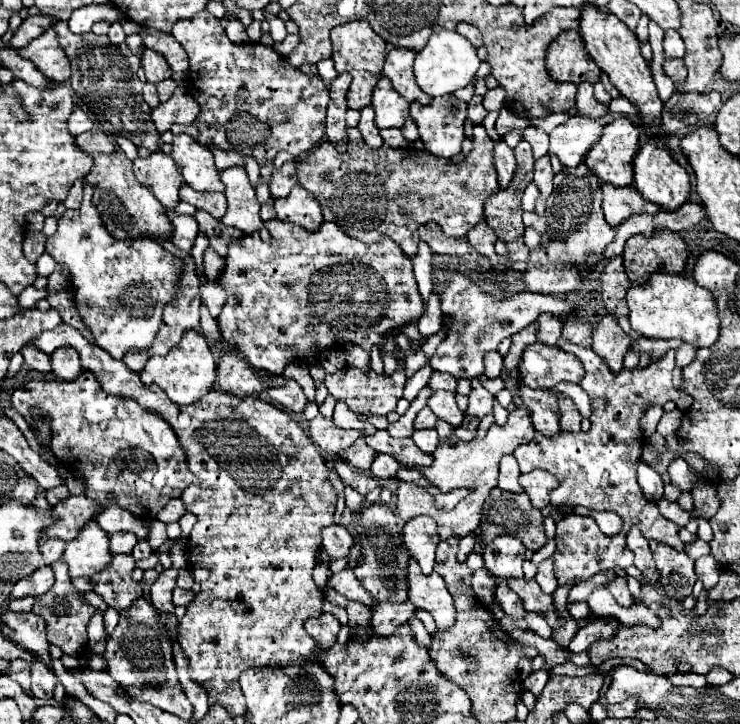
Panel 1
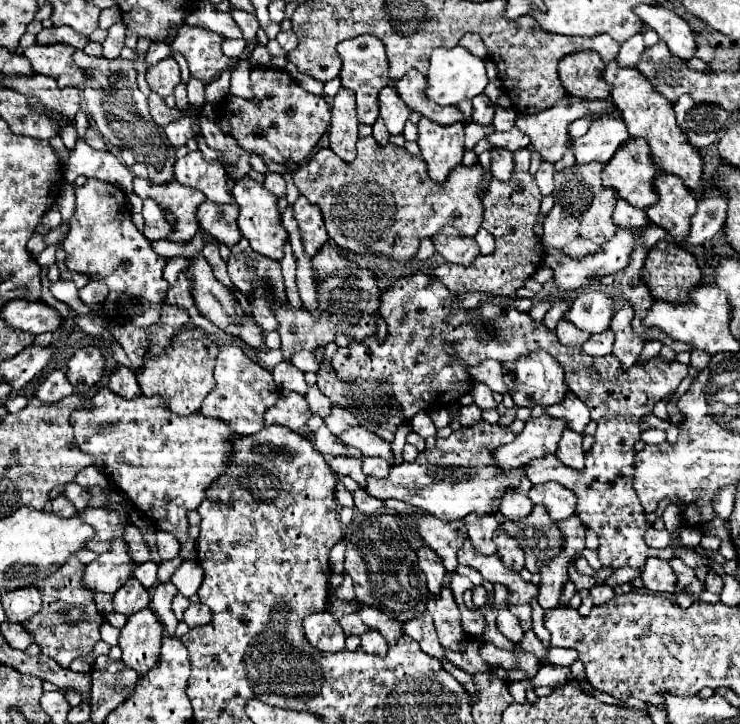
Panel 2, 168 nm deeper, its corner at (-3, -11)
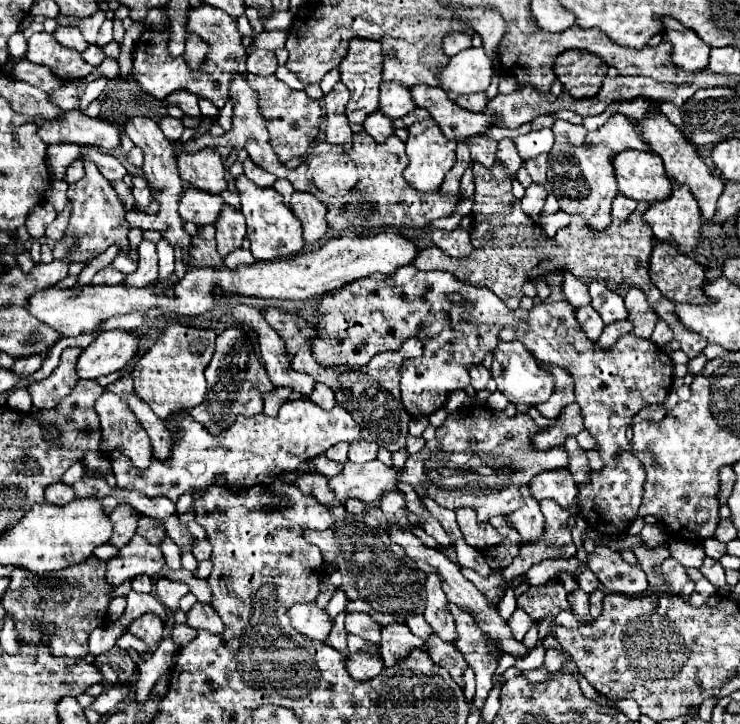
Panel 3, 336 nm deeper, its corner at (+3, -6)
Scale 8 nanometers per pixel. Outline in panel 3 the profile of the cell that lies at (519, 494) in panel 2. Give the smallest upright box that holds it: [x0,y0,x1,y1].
[509,486,545,544]

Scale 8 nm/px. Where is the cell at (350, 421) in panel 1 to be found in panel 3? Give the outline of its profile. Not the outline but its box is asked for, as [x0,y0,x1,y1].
[309,384,335,410]

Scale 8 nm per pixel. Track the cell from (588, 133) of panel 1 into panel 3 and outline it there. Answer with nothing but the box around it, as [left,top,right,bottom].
[587,114,651,154]

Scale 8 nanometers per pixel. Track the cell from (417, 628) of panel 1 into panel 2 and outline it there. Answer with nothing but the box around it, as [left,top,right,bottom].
[442,659,475,693]

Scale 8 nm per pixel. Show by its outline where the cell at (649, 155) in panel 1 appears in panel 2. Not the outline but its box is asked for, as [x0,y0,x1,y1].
[647,173,697,241]

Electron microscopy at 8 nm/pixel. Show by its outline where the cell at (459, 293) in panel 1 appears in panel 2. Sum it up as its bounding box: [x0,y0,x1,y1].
[563,291,613,333]

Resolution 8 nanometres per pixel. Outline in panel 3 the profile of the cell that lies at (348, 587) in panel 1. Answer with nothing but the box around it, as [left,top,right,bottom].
[381,624,427,666]

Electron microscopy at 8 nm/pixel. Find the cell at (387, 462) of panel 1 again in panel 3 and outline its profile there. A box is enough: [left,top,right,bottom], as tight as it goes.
[349,440,379,464]

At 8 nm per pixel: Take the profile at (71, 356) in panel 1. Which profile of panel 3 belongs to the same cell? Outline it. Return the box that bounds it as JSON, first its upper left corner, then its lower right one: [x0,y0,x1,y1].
[77,328,141,378]

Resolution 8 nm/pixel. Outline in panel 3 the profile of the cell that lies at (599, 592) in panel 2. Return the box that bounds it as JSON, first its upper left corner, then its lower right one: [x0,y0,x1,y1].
[589,590,603,620]

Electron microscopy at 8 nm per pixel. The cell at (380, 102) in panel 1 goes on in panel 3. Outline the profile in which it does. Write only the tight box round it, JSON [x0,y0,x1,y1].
[379,82,415,120]

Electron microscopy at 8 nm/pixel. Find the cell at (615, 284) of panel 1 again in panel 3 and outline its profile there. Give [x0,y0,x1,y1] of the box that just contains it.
[415,162,709,358]

